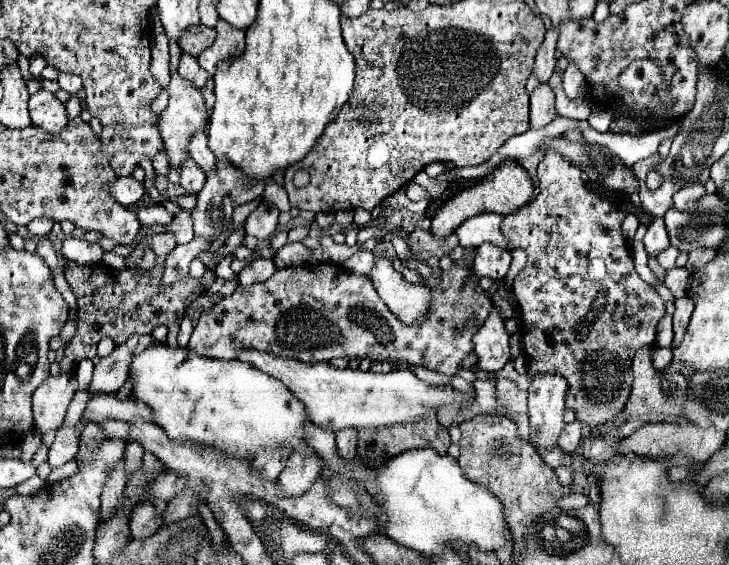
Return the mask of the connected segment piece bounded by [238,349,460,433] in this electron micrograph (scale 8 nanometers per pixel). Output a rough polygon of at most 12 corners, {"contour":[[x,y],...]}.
{"contour":[[258,349],[280,379],[332,433],[406,423],[460,401],[410,369],[376,375]]}

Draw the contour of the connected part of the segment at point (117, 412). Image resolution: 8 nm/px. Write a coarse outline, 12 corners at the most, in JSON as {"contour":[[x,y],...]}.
{"contour":[[116,395],[92,397],[84,409],[88,421],[142,419],[144,405],[120,401]]}

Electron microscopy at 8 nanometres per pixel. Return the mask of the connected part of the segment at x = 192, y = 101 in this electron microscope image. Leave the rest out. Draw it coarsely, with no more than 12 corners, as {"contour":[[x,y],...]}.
{"contour":[[178,71],[170,75],[160,114],[168,159],[178,169],[188,139],[209,115],[200,91]]}

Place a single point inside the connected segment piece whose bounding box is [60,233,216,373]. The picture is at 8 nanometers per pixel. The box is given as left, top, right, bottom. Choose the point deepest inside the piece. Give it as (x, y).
(111, 303)

